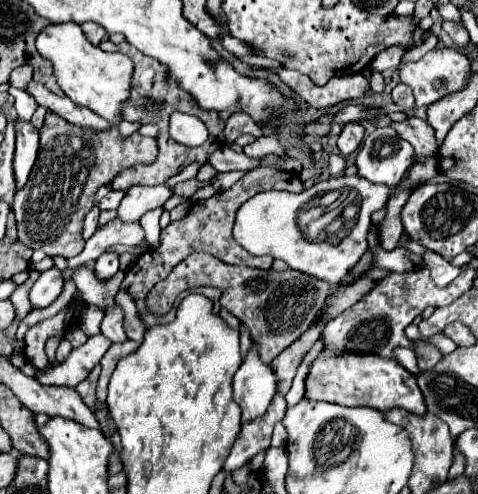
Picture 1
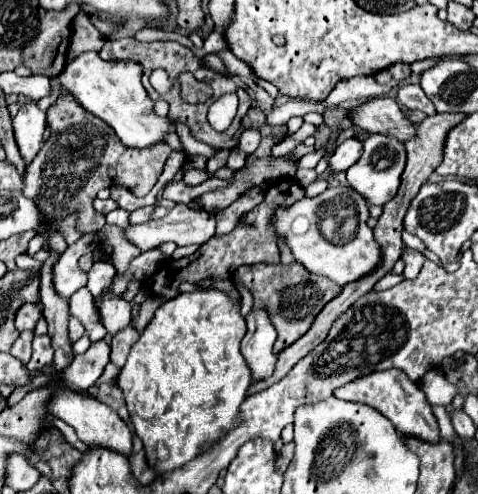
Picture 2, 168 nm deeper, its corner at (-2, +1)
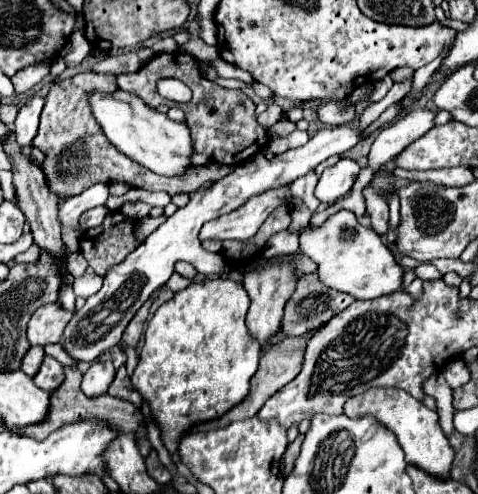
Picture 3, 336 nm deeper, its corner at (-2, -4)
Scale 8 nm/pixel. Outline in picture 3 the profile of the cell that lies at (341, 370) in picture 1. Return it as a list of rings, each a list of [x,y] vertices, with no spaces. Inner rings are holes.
[[[370,388],[370,390],[366,390],[364,394],[358,394],[358,396],[350,398],[350,400],[344,404],[344,414],[352,416],[352,418],[354,418],[354,416],[364,416],[364,414],[376,416],[378,422],[382,422],[384,426],[388,426],[388,428],[396,434],[396,438],[398,438],[404,454],[406,454],[406,462],[408,462],[408,464],[416,464],[416,466],[420,466],[422,470],[426,470],[428,474],[434,474],[434,476],[438,476],[438,478],[446,478],[446,476],[448,476],[448,472],[450,472],[450,462],[454,460],[454,452],[450,450],[448,438],[444,436],[444,432],[442,432],[442,428],[440,428],[440,424],[438,424],[438,414],[436,414],[434,410],[426,408],[426,406],[424,406],[420,400],[416,400],[414,396],[406,394],[404,390],[398,390],[398,388]]]

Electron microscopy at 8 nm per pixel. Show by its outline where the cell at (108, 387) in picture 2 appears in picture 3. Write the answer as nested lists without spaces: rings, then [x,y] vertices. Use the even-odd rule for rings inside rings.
[[[124,366],[118,368],[116,378],[114,378],[114,382],[110,384],[110,388],[108,388],[108,394],[110,394],[110,396],[116,396],[116,398],[120,398],[120,400],[128,400],[128,402],[132,402],[138,410],[142,408],[142,398],[138,396],[136,390],[132,390],[132,386],[130,386],[130,378],[128,378]]]

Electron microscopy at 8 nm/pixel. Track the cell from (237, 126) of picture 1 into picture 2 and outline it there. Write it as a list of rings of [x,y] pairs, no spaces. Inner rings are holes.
[[[252,107],[250,111],[248,111],[248,115],[242,119],[242,127],[246,127],[246,129],[258,129],[262,135],[270,135],[270,133],[286,133],[288,129],[286,127],[268,127],[268,125],[264,125],[264,119],[266,119],[266,113],[262,111],[262,109],[258,109],[258,107]]]

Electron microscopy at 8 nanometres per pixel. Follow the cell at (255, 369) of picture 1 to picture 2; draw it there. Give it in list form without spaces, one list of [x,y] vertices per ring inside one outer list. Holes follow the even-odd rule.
[[[252,309],[246,315],[246,335],[242,339],[242,355],[246,357],[252,379],[260,381],[272,375],[276,365],[276,355],[272,345],[276,341],[276,329],[266,313],[266,309]]]

